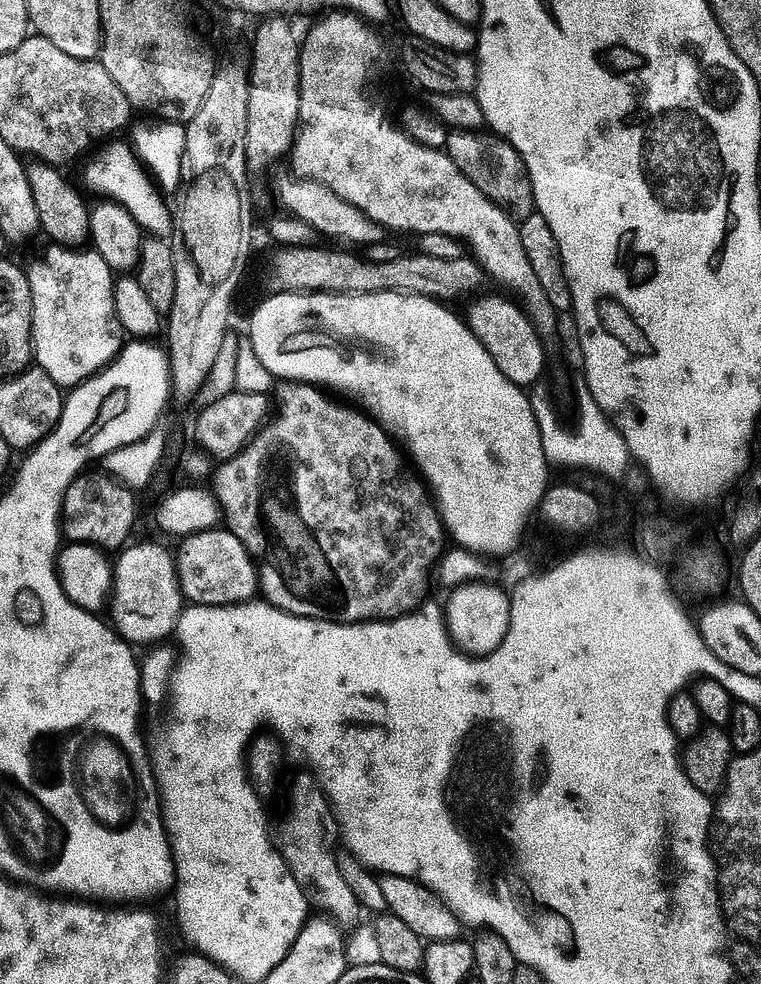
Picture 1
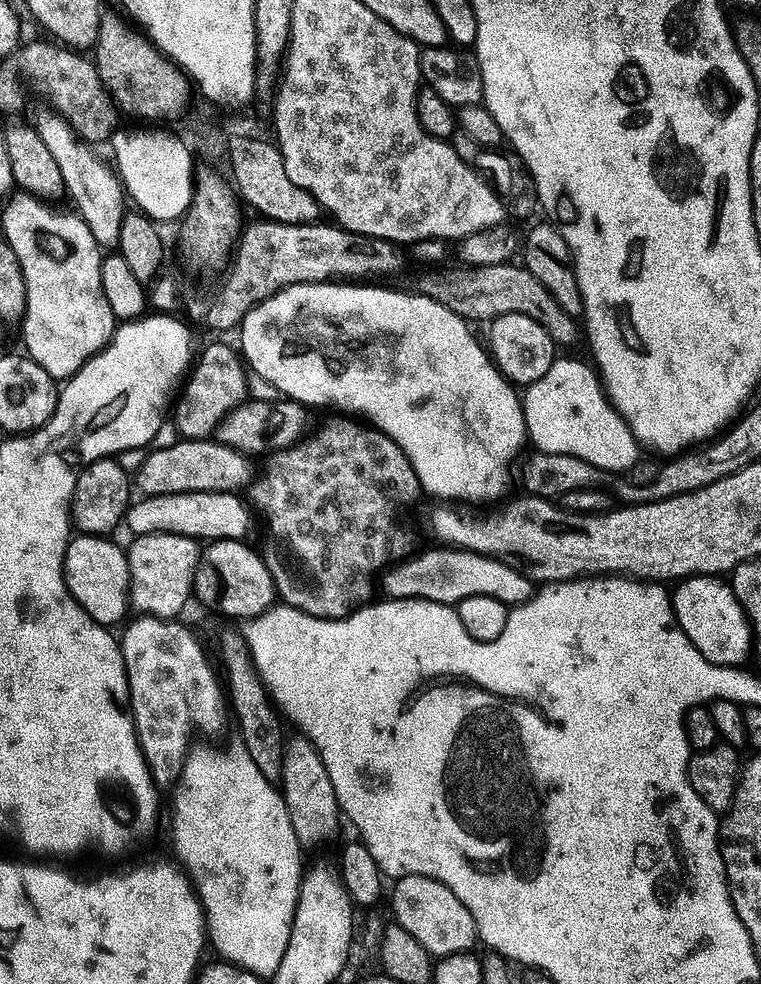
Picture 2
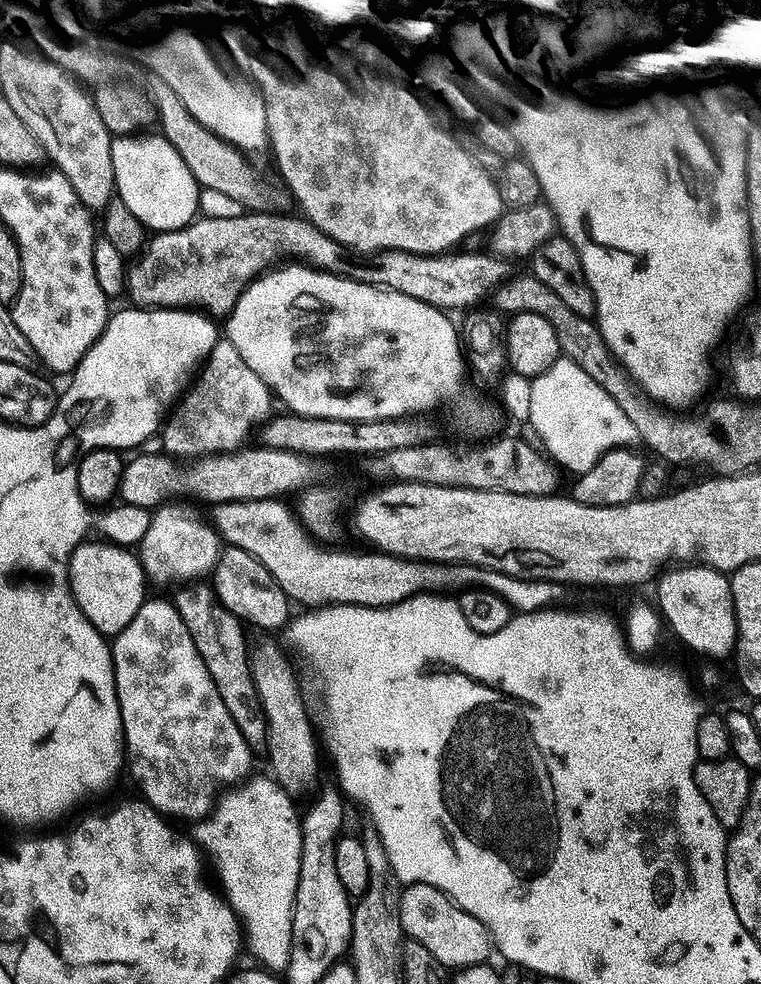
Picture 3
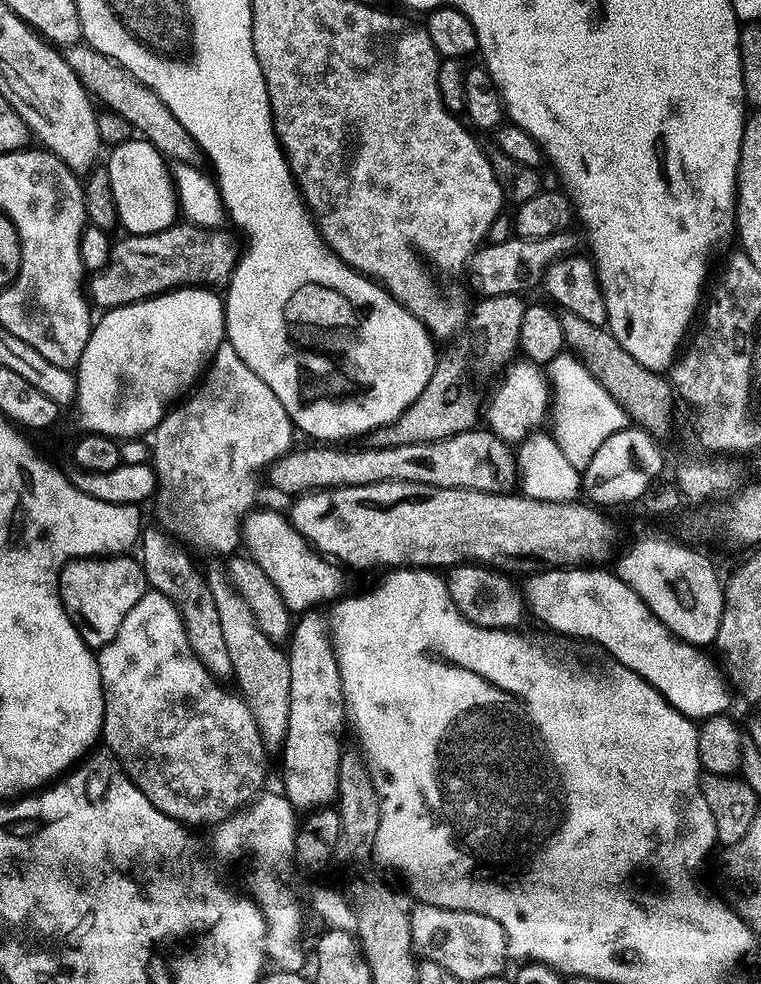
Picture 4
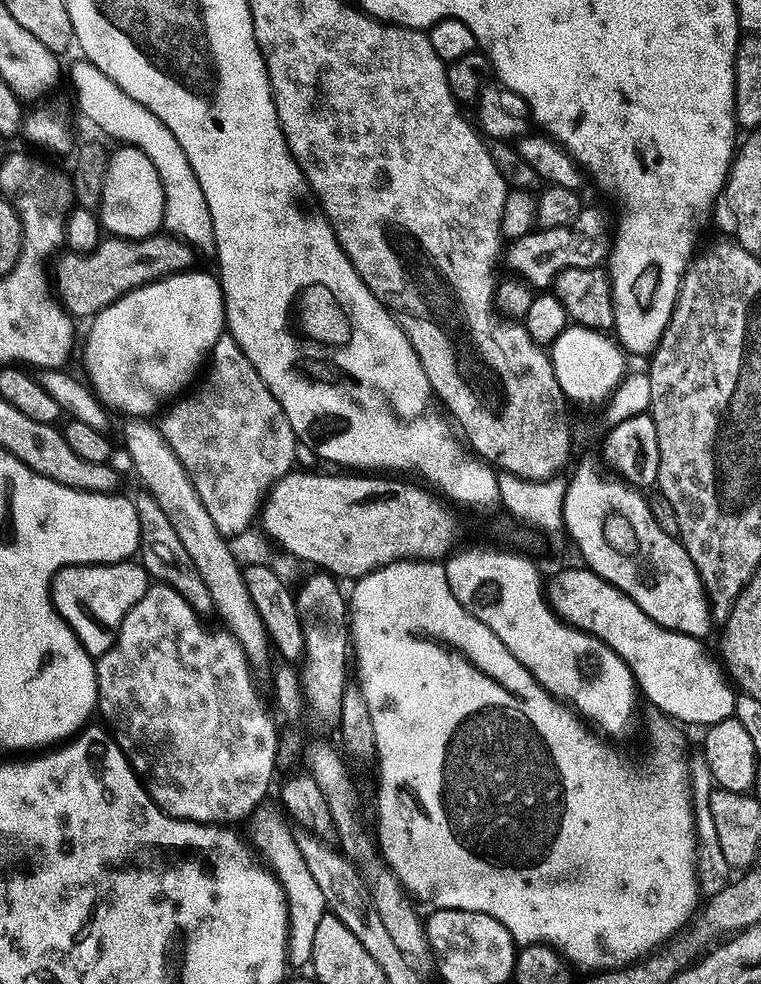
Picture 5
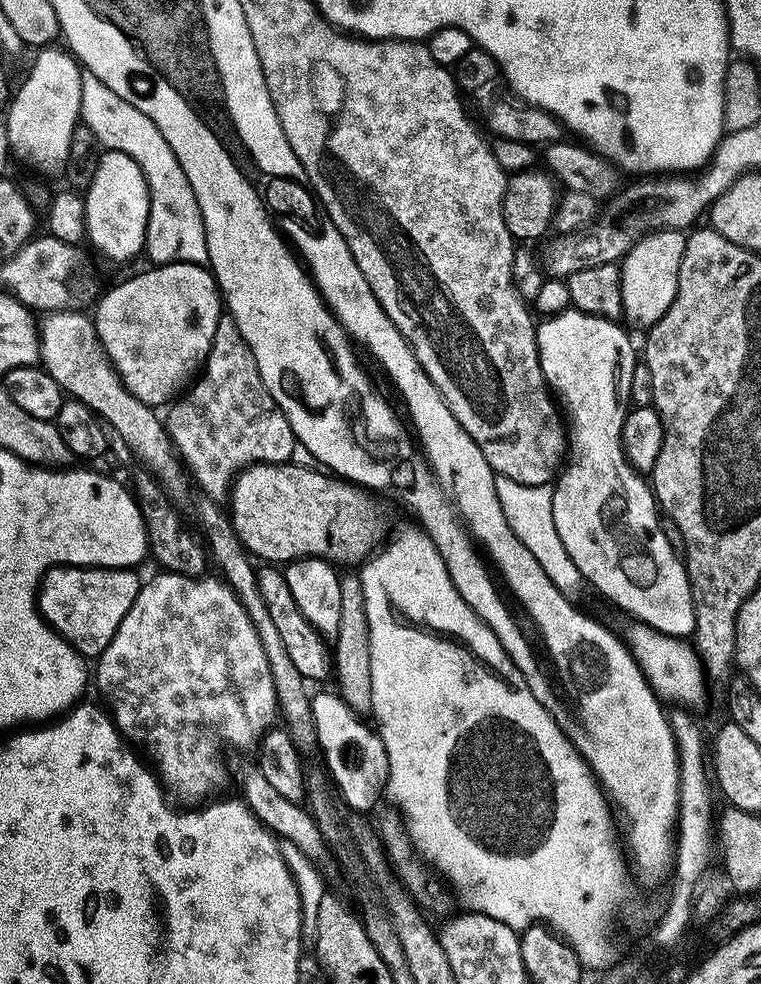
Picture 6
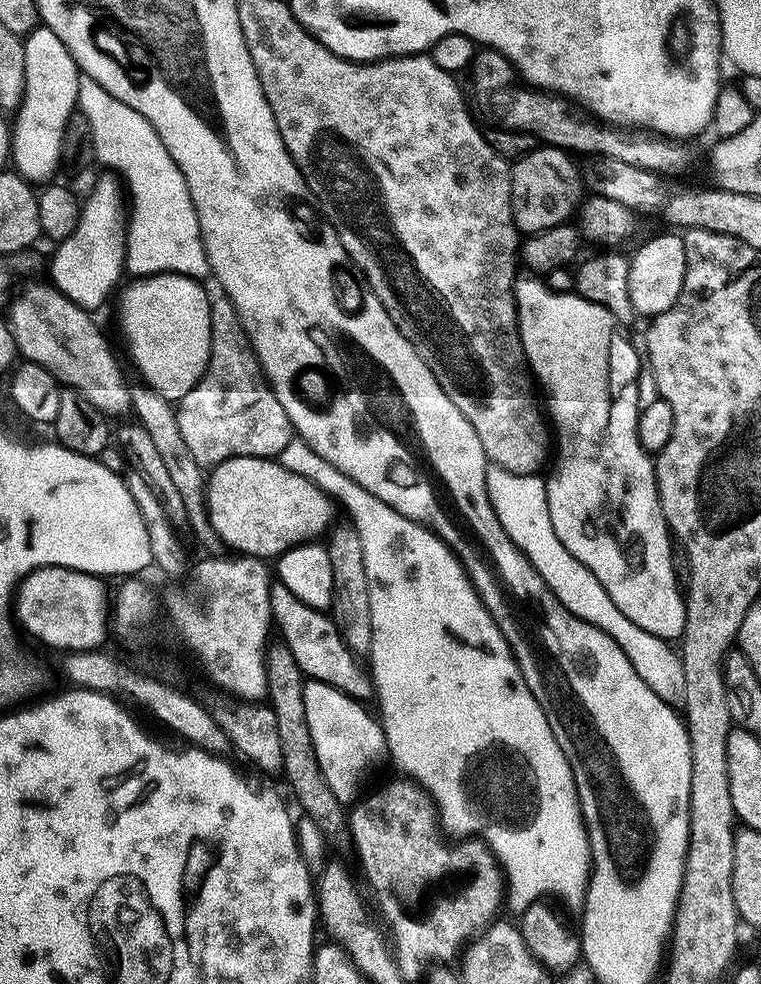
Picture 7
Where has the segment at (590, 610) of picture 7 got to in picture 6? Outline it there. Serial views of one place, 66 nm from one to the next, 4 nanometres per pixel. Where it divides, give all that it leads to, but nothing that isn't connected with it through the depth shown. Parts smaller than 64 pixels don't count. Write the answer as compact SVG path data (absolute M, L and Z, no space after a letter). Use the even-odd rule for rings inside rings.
M499 476L496 480L499 501L502 502L503 512L511 529L514 530L526 548L542 562L542 568L546 570L547 576L552 579L559 588L576 586L583 583L581 572L578 570L558 535L554 523L553 494L555 489L548 485L546 487L528 487L514 482L505 476Z

